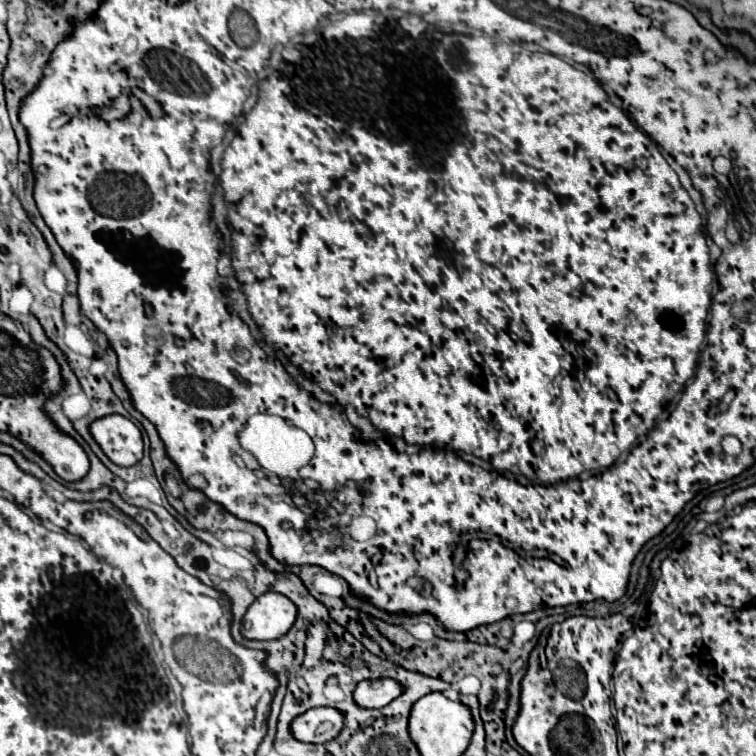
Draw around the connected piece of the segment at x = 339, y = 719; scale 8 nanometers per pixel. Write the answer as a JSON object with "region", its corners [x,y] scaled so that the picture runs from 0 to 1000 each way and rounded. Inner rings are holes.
{"region":[[[415,935],[384,956],[386,975],[402,983],[431,983],[455,962],[455,946],[439,935]]]}

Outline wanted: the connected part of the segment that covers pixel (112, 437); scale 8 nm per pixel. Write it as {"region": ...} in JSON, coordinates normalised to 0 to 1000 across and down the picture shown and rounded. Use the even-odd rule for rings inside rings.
{"region":[[[132,552],[119,560],[119,573],[140,604],[153,615],[172,618],[188,607],[188,575],[169,552]]]}

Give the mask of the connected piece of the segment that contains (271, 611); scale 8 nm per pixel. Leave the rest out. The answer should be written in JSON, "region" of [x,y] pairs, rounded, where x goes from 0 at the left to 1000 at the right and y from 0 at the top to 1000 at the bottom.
{"region":[[[370,784],[344,787],[325,808],[317,837],[323,845],[357,848],[381,837],[392,819],[392,800]]]}

